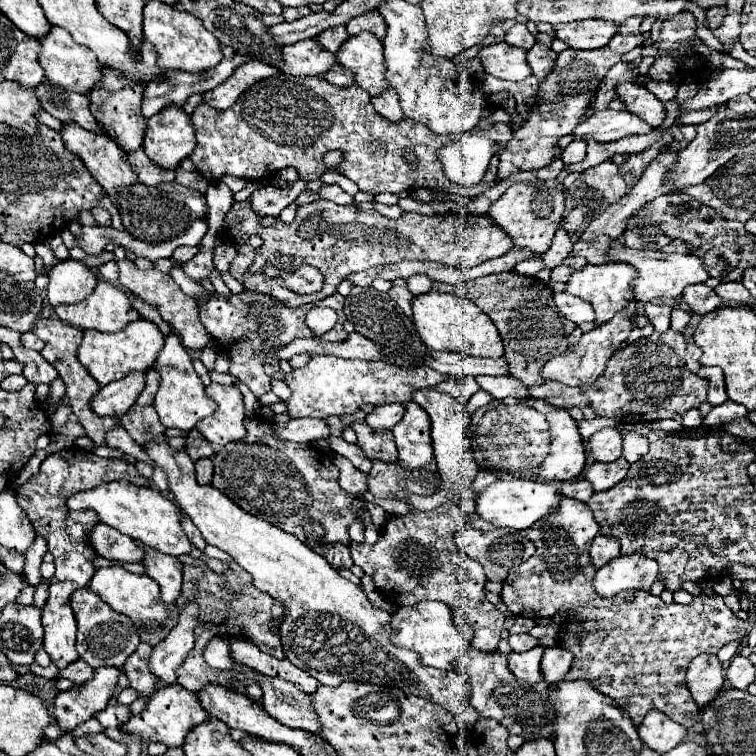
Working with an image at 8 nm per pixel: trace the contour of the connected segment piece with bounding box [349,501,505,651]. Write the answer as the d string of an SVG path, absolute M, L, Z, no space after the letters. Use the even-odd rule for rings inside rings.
M445 503L433 511L419 511L409 507L409 513L387 519L381 529L381 539L375 545L349 543L351 557L365 575L373 577L375 591L395 607L417 605L421 601L443 601L453 609L457 623L469 623L473 627L471 645L483 651L495 651L499 633L505 623L505 615L485 599L487 577L475 561L459 553L453 533L467 525L467 517L457 503Z

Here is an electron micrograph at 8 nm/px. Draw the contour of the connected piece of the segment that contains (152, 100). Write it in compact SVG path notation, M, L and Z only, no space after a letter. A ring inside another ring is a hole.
M235 55L233 59L223 59L217 67L189 73L189 71L173 71L173 83L163 81L163 85L149 85L143 91L143 103L141 103L141 115L149 119L151 115L159 113L167 105L183 105L189 95L211 91L213 87L221 85L241 63L245 63L243 55Z

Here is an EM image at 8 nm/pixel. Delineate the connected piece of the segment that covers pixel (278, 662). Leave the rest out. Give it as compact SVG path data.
M231 637L231 651L237 661L243 661L245 665L269 675L269 677L281 677L291 683L301 685L307 693L315 693L317 685L321 685L315 677L311 677L305 671L299 671L295 665L291 665L287 659L275 659L267 653L263 653L257 645L251 641L245 641L243 637Z

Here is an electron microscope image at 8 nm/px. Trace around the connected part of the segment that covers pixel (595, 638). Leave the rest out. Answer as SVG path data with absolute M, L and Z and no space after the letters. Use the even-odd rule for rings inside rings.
M561 497L559 507L545 515L541 521L531 525L523 531L523 535L533 541L535 555L521 563L517 569L509 571L509 577L503 583L501 599L505 607L513 615L531 619L555 617L563 611L573 611L575 617L571 619L575 623L575 635L565 635L565 629L561 633L563 649L571 651L575 655L575 663L571 665L571 671L565 675L565 679L587 679L597 691L617 701L621 709L629 713L629 717L639 725L649 709L659 709L665 715L669 715L673 721L691 727L697 721L699 707L693 701L685 671L689 667L689 661L701 653L717 653L725 643L729 641L741 641L743 635L749 629L749 621L739 619L725 603L723 597L707 597L699 595L693 597L689 605L677 605L677 603L663 603L661 597L653 597L649 591L625 591L617 597L605 599L597 597L593 593L593 567L589 563L589 545L599 533L599 525L593 519L593 513L587 509L585 503L573 501L569 497Z

